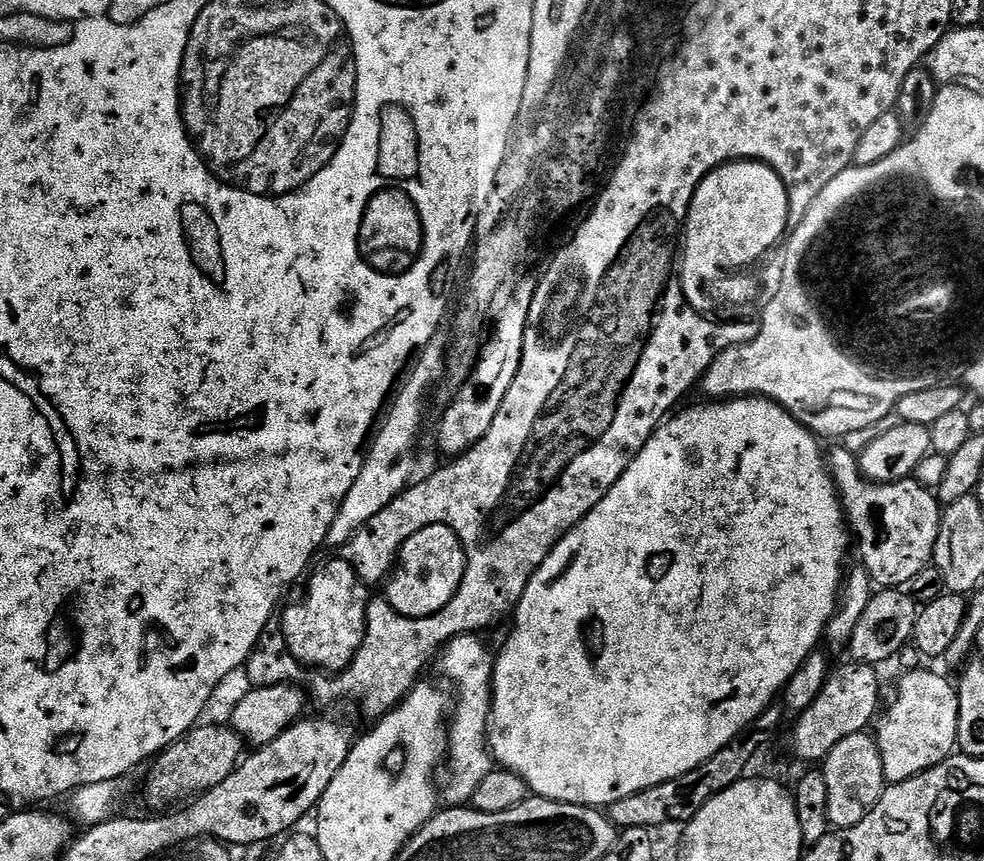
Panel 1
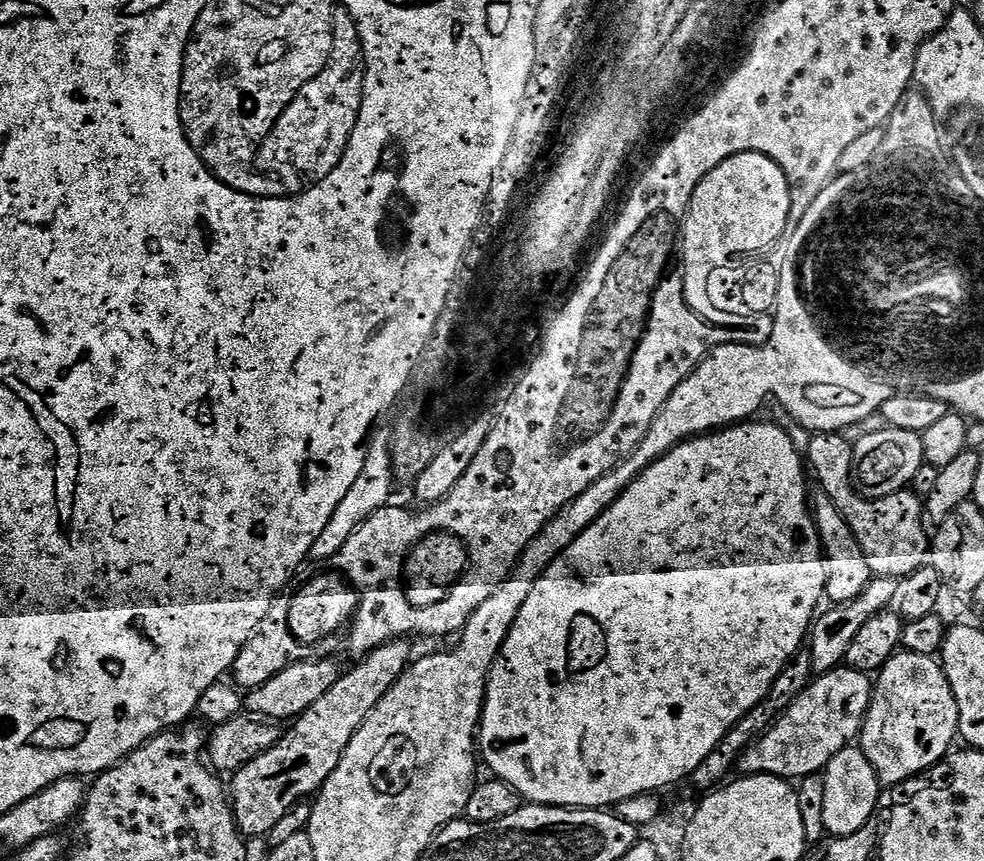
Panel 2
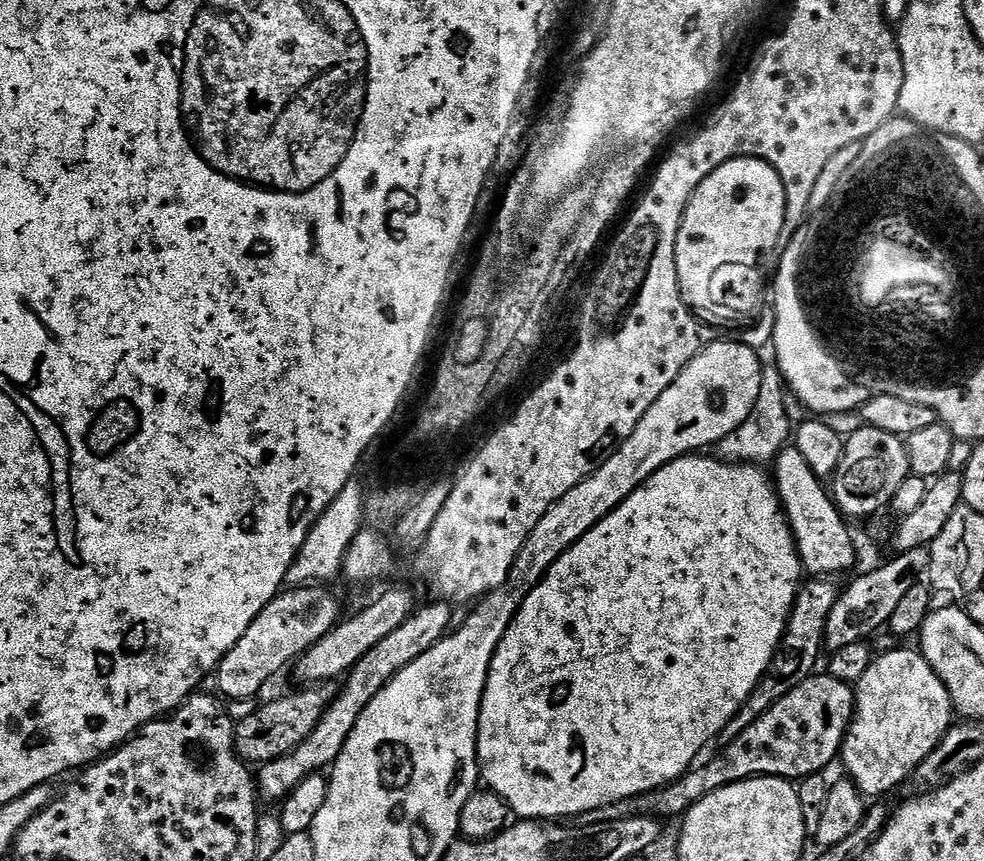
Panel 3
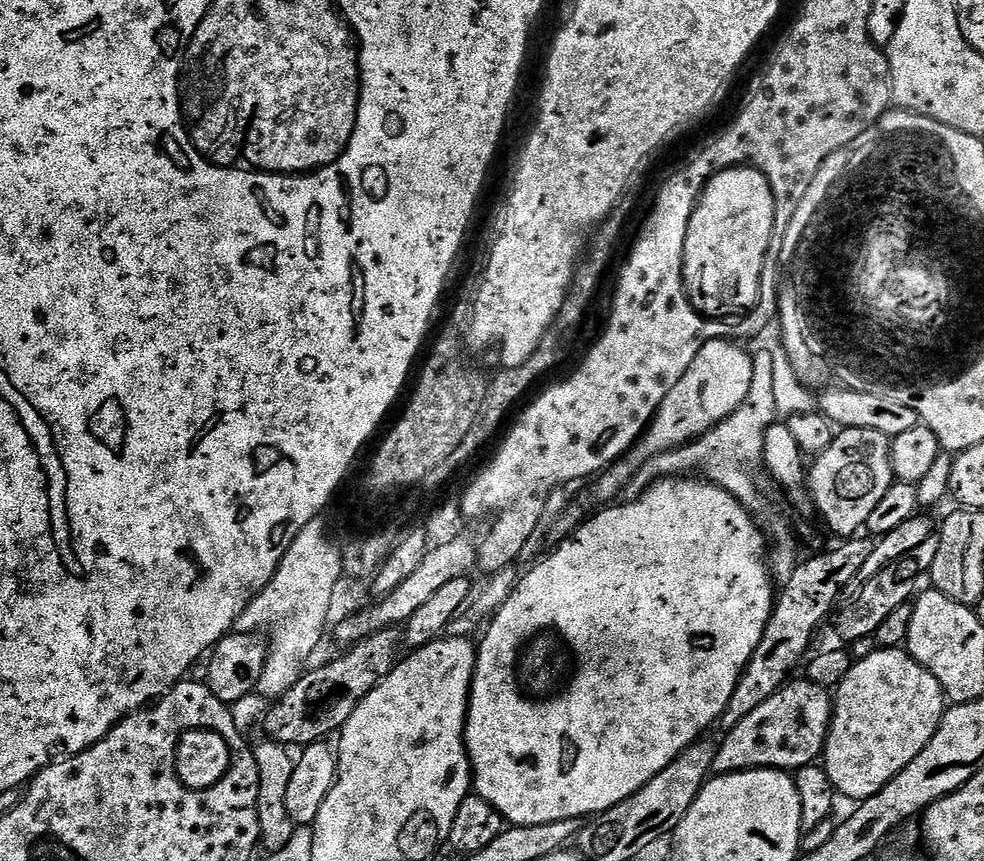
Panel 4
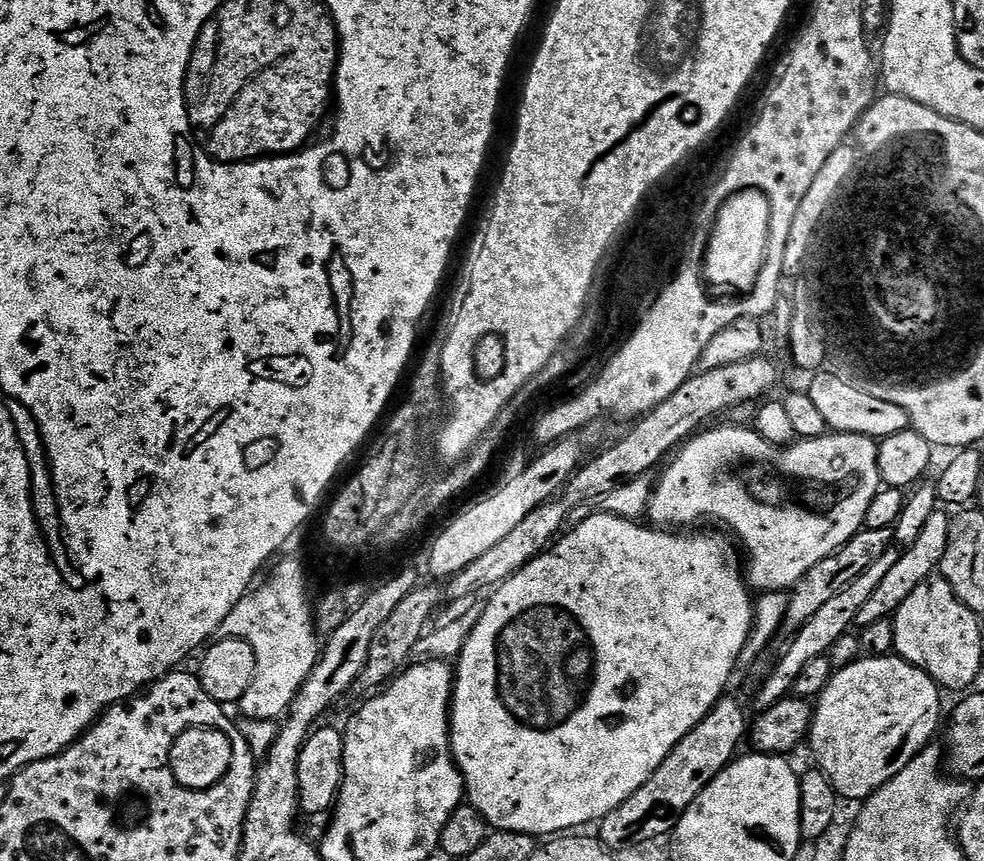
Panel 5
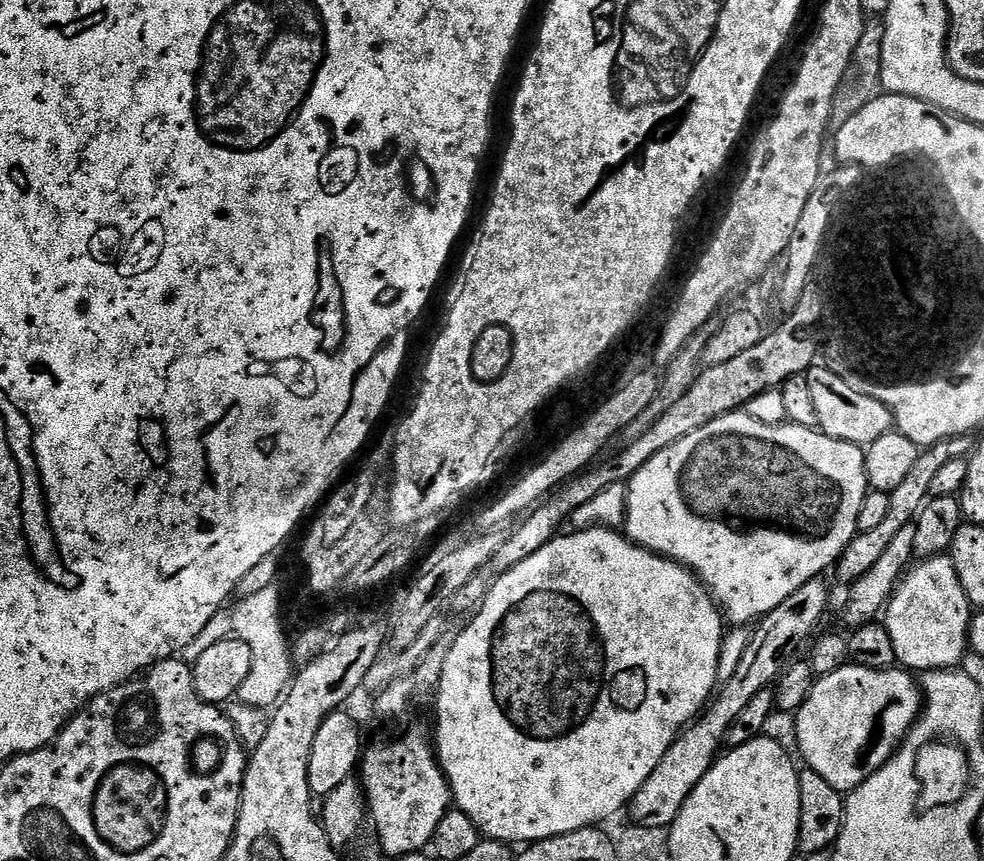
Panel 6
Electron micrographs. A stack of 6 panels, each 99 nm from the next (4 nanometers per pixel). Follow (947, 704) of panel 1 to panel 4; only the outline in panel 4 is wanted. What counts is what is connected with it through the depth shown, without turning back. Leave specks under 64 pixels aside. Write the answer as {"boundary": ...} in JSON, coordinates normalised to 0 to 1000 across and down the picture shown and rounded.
{"boundary":[[[918,751],[894,753],[883,762],[871,765],[860,787],[848,804],[846,844],[841,848],[841,861],[837,863],[835,891],[855,926],[863,925],[873,931],[892,922],[900,908],[904,908],[949,857],[961,826],[961,810],[953,787],[945,783],[935,770],[924,762]]]}

